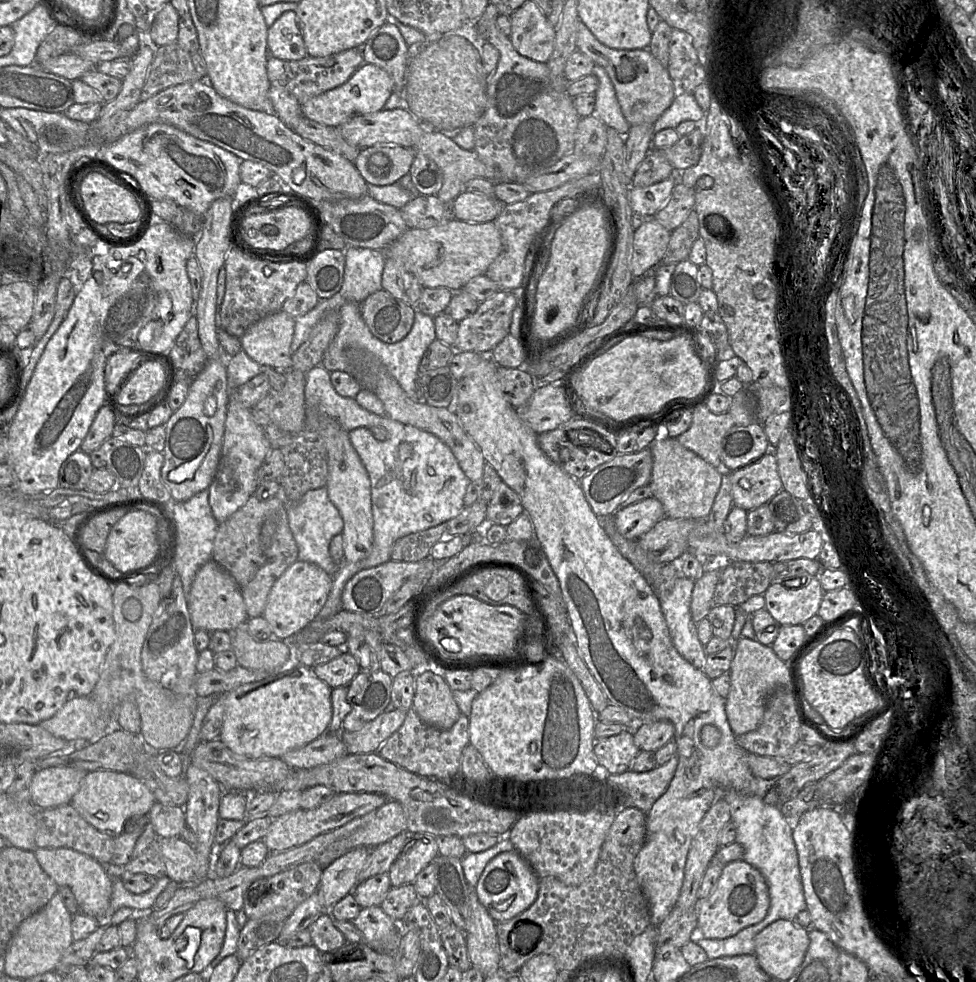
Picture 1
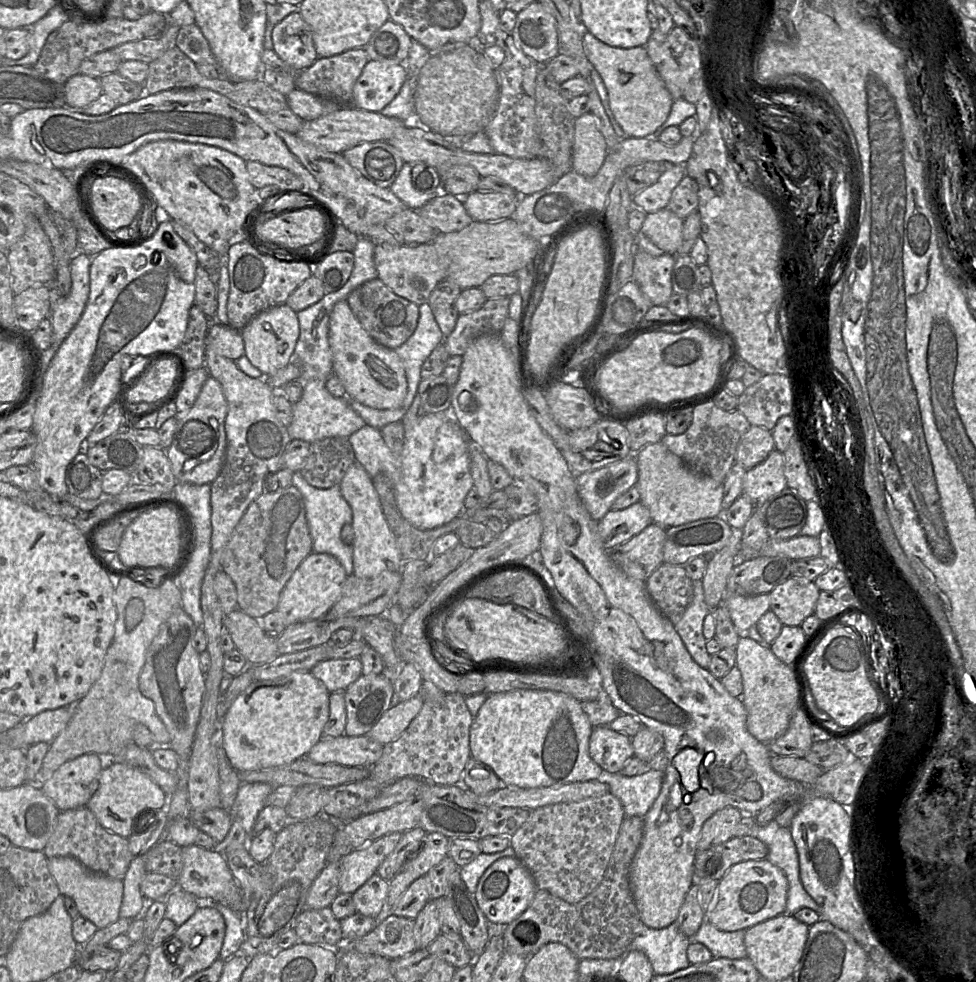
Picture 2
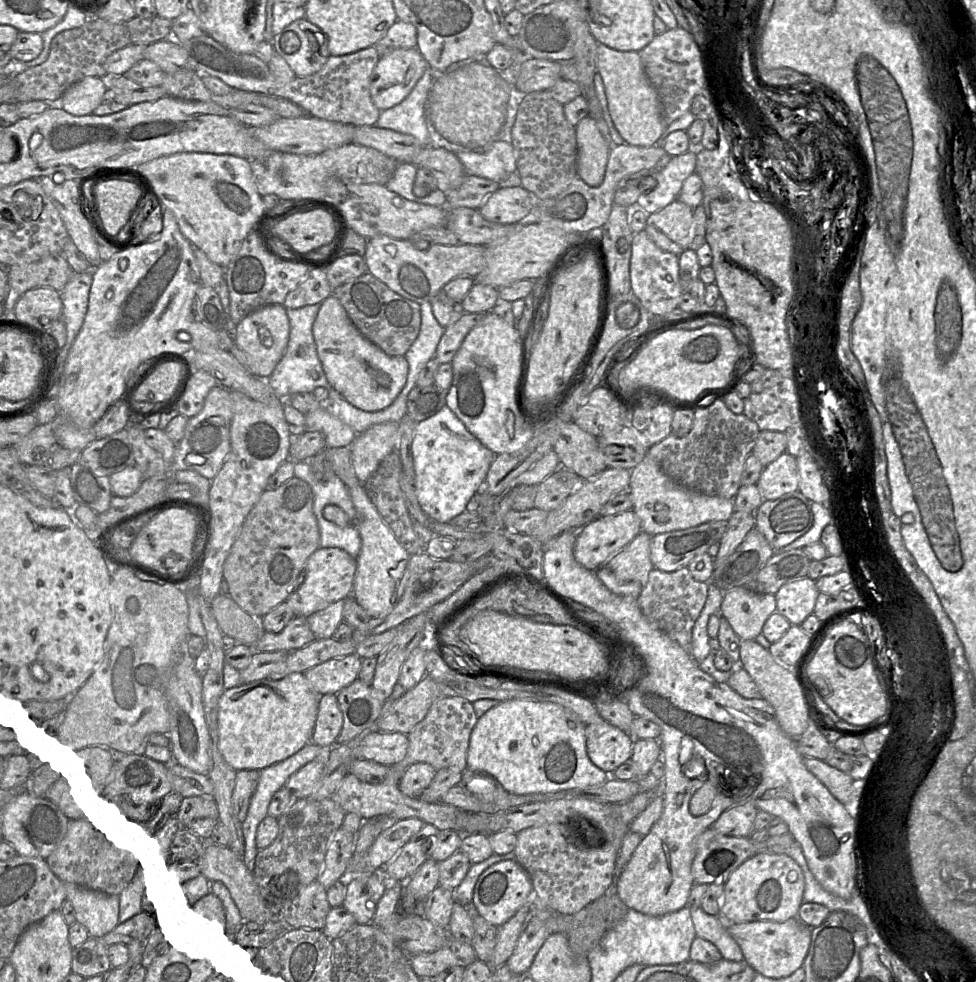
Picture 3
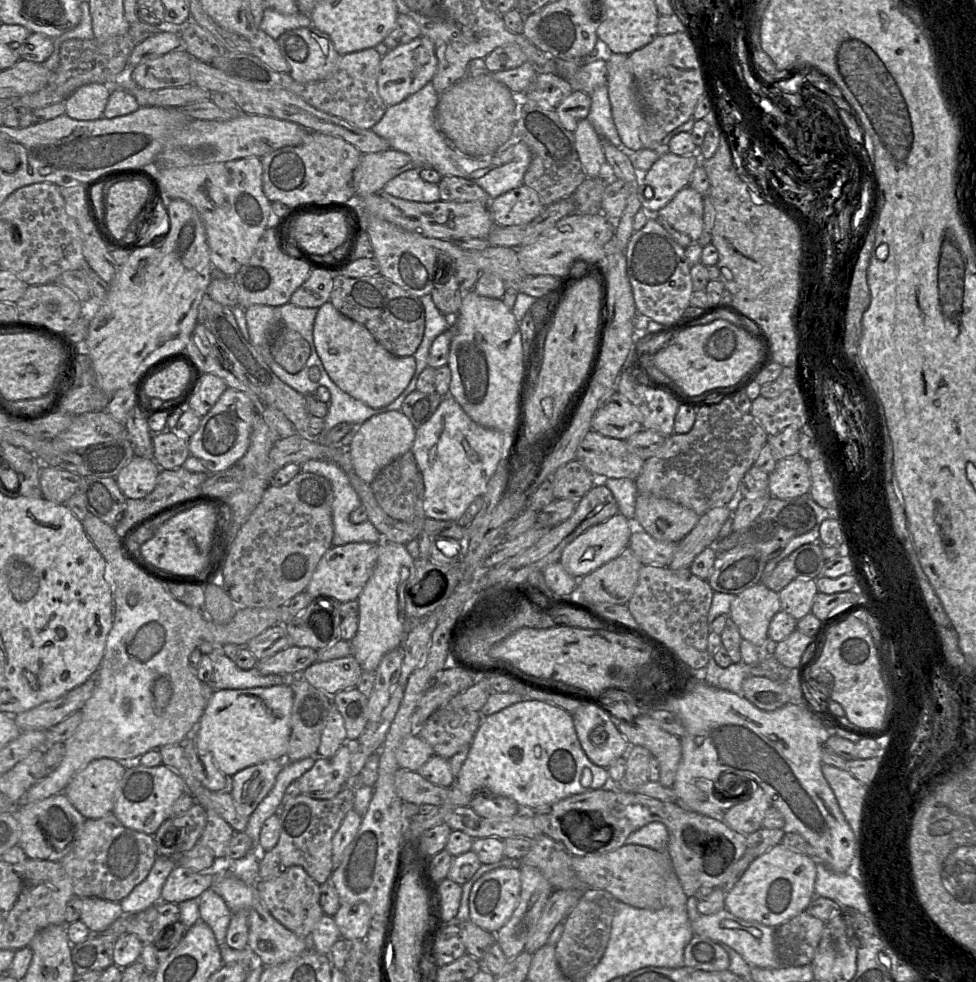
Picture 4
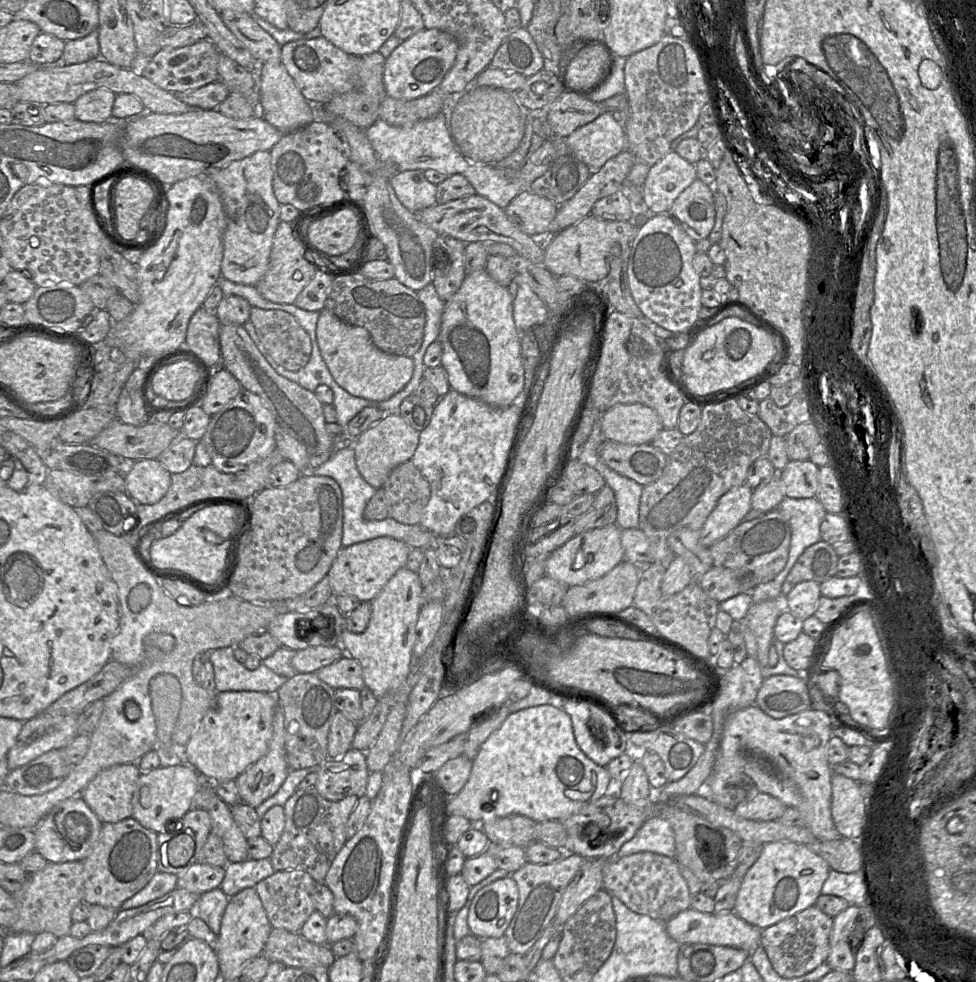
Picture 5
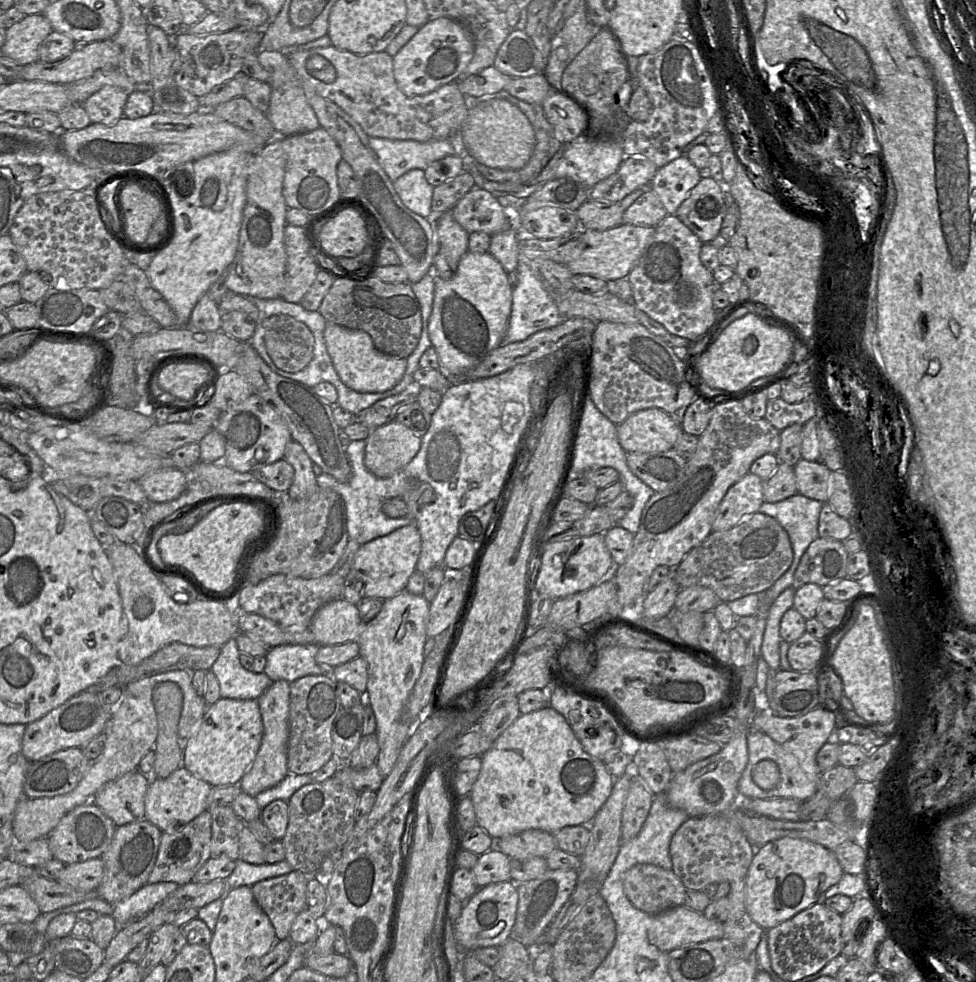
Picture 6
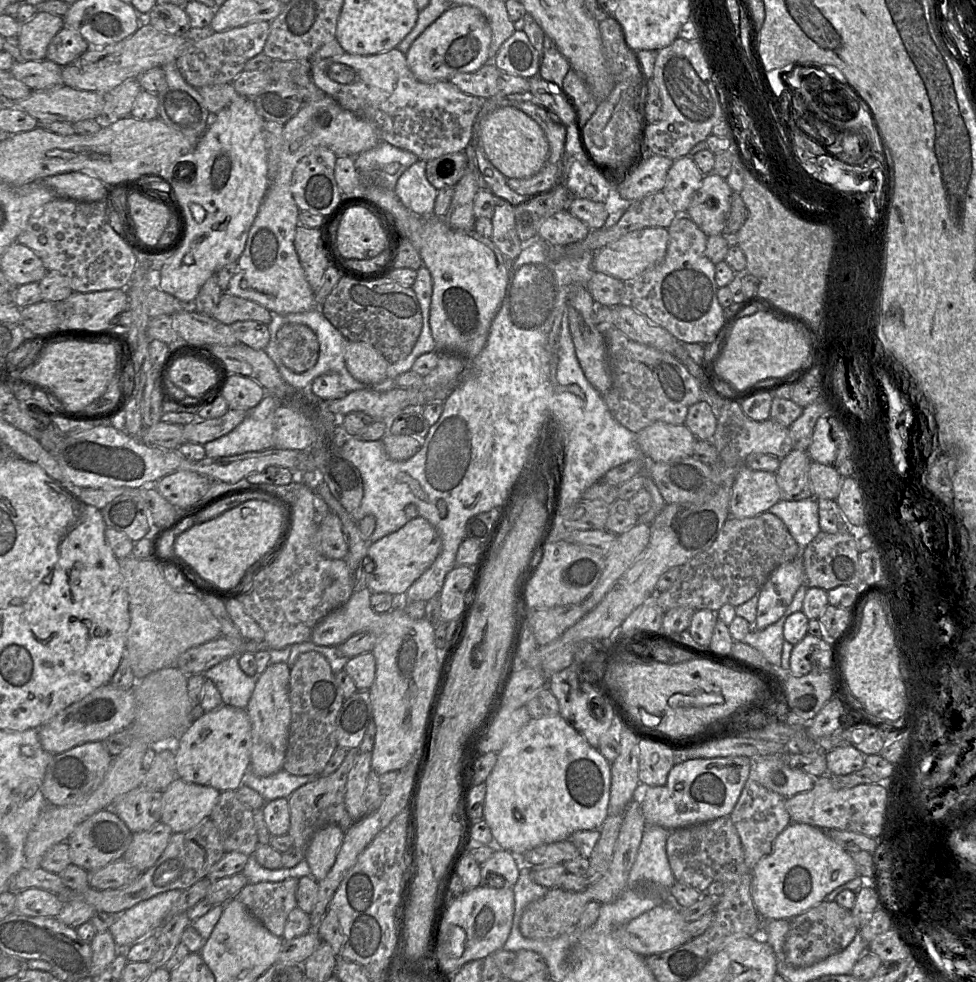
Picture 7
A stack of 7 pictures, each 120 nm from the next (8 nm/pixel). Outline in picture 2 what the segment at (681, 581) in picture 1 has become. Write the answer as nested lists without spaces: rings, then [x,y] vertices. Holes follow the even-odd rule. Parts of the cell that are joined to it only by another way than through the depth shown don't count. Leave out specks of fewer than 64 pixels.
[[[693,581],[693,588],[693,599],[674,627],[694,661],[702,668],[708,668],[711,655],[706,650],[703,622],[712,610],[705,603],[702,581]]]

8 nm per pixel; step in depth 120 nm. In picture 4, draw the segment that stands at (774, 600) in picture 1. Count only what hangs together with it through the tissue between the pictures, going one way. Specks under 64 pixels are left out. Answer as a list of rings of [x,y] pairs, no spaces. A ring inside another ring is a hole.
[[[795,579],[779,593],[781,610],[798,621],[811,613],[817,594],[816,579]]]

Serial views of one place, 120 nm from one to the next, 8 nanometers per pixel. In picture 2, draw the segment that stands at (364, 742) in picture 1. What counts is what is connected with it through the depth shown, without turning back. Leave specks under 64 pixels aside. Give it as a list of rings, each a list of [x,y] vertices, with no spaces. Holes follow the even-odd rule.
[[[420,694],[401,701],[390,707],[366,735],[383,746],[395,741],[418,715],[423,704]]]

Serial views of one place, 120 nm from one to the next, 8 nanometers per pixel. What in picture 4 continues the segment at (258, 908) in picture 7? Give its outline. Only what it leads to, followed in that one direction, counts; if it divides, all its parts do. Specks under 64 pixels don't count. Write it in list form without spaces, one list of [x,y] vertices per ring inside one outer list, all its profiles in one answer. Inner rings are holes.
[[[292,866],[279,876],[258,881],[256,889],[270,914],[284,927],[301,938],[309,939],[312,930],[324,915],[320,905],[320,886],[300,866]]]

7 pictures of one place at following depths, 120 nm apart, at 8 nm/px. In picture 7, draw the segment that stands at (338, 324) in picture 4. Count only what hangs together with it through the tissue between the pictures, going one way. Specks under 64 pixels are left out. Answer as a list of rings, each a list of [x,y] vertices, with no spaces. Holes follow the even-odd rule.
[[[348,341],[346,344],[345,363],[350,374],[366,385],[383,382],[391,364],[370,344],[354,341]]]

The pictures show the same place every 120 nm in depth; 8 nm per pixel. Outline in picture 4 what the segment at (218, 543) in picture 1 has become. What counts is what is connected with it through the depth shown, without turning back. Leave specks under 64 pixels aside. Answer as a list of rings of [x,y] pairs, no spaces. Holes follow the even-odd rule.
[[[308,472],[298,473],[285,485],[265,489],[221,567],[220,583],[238,607],[280,607],[306,589],[320,559],[332,546],[333,499],[330,482]]]

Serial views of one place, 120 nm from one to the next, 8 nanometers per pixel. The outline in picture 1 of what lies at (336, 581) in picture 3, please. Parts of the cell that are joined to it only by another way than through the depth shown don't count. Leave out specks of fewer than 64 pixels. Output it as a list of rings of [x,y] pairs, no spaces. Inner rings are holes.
[[[296,560],[291,564],[272,585],[262,614],[272,629],[273,637],[291,640],[291,636],[304,628],[319,613],[327,600],[331,585],[332,576],[320,566],[302,560]]]

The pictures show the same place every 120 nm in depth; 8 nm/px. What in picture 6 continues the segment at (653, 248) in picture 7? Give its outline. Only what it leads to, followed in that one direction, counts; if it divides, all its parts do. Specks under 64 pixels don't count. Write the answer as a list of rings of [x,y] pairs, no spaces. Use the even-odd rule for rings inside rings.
[[[620,224],[604,231],[582,229],[583,249],[579,256],[567,264],[573,275],[584,274],[614,281],[627,278],[630,271],[648,246],[655,227]]]

